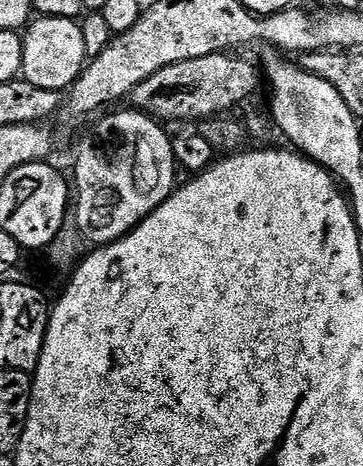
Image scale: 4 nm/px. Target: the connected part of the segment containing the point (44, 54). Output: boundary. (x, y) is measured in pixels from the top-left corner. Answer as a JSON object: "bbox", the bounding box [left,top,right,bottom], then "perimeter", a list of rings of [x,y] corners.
{"bbox":[21,16,87,93],"perimeter":[[[50,16],[34,19],[24,29],[23,39],[21,76],[28,84],[64,93],[80,80],[81,73],[87,67],[87,57],[83,46],[83,30],[77,20]]]}

